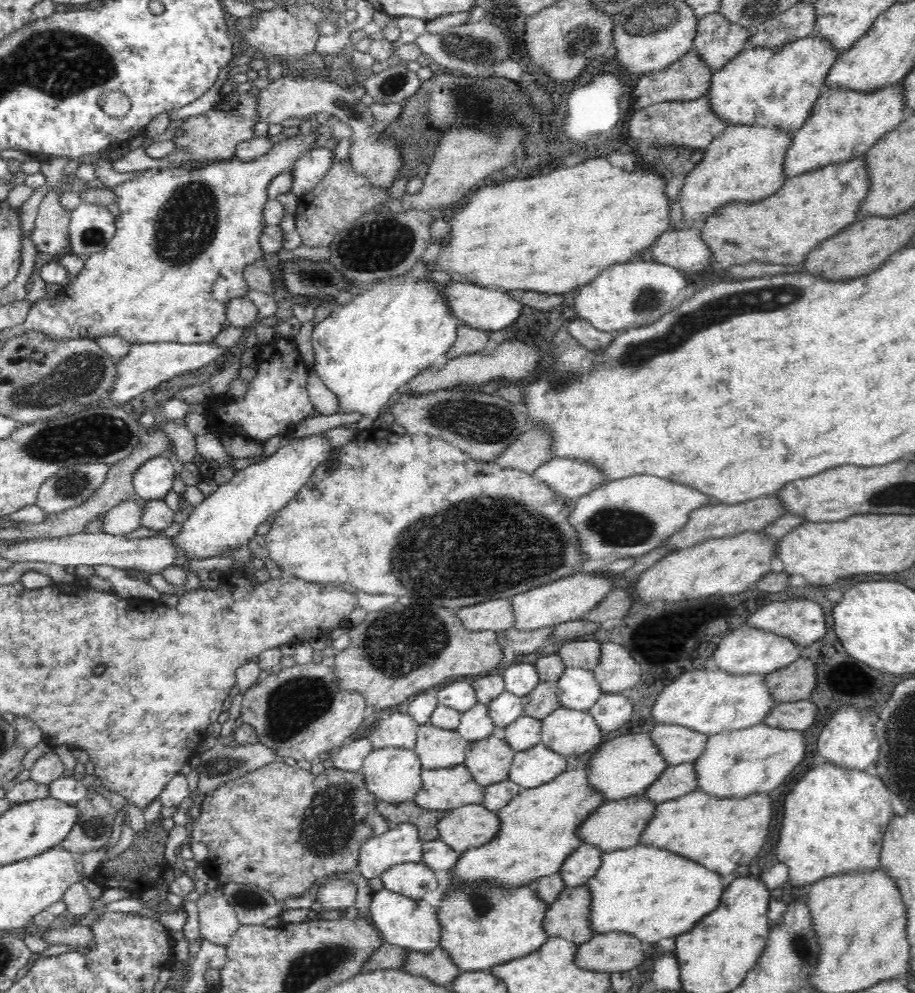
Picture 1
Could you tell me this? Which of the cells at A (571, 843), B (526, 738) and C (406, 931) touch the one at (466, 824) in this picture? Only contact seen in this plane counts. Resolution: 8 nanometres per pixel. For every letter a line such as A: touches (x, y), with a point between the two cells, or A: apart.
A: touches (492, 838)
B: apart
C: apart

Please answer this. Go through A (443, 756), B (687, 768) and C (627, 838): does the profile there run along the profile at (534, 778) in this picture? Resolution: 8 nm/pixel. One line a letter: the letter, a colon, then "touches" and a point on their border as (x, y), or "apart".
A: apart
B: apart
C: apart

